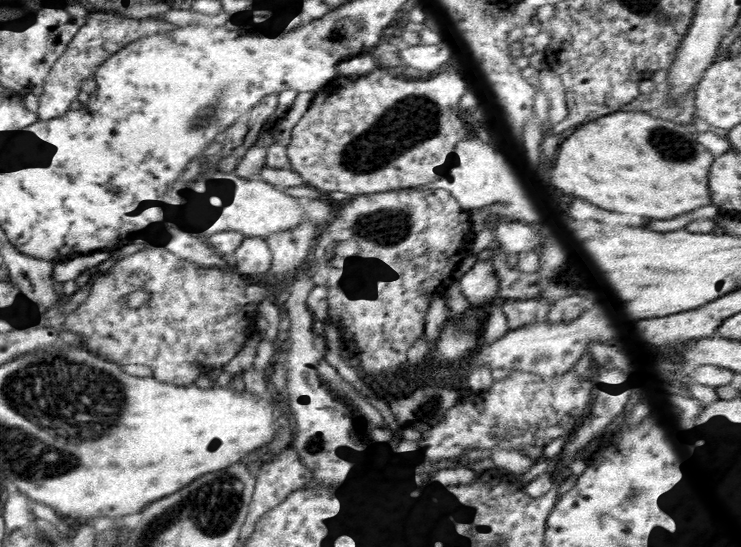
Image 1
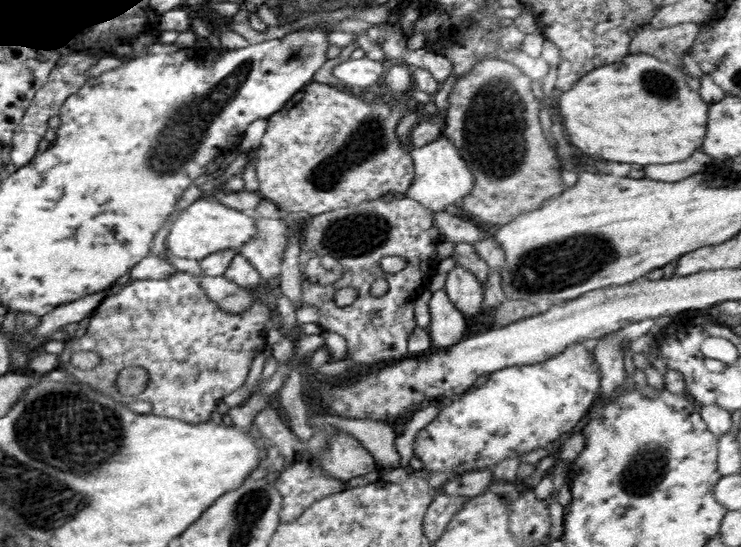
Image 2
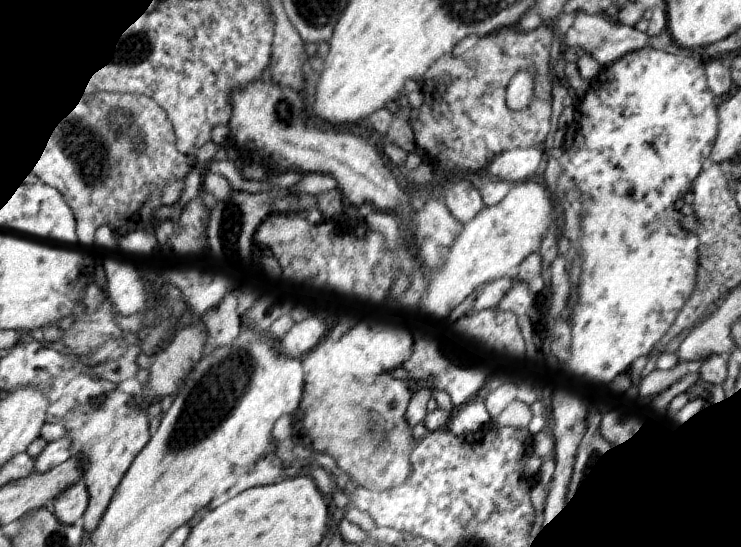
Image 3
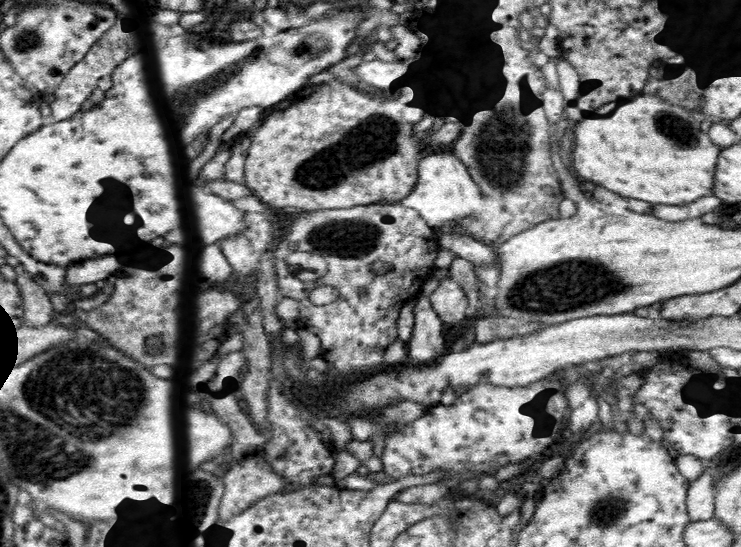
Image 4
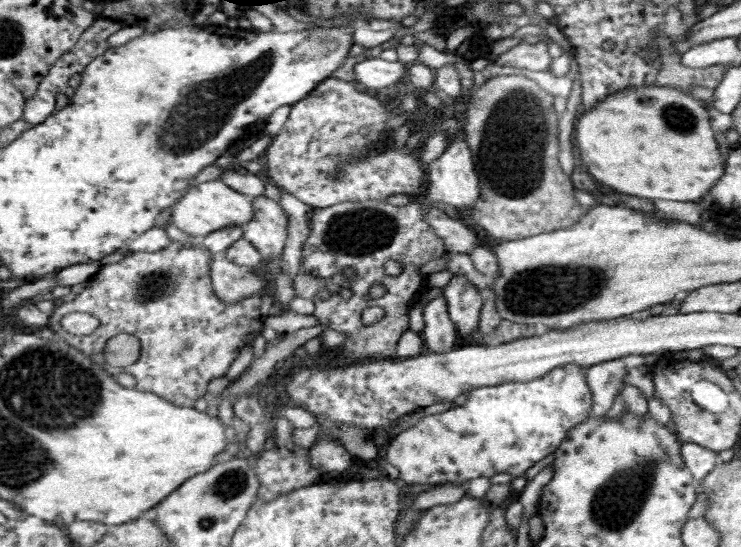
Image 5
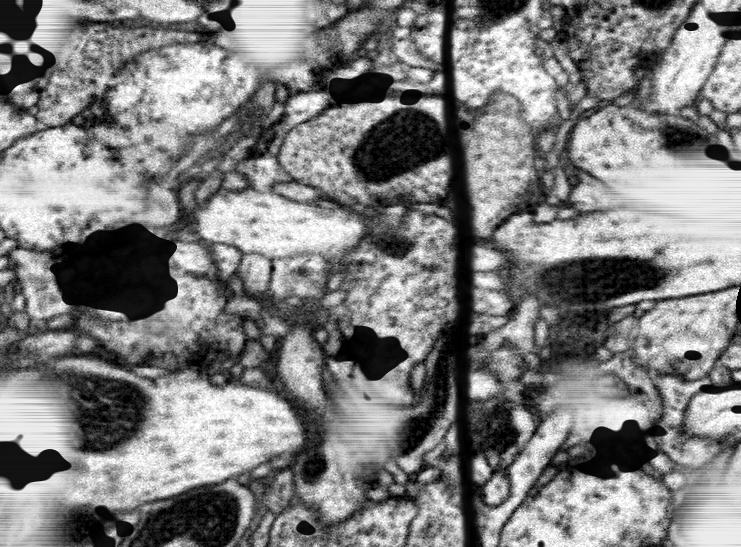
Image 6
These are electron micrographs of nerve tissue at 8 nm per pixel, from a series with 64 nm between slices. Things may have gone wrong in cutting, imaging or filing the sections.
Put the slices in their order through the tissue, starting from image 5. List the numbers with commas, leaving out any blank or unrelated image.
5, 2, 4, 1, 3, 6

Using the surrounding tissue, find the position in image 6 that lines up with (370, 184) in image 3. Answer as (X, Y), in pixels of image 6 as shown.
(306, 347)

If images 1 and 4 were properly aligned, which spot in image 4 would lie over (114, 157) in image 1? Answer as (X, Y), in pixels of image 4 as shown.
(126, 161)

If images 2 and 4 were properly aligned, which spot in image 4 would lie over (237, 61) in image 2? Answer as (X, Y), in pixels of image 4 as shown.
(245, 48)

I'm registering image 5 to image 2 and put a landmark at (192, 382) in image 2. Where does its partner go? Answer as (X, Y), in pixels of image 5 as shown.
(180, 359)

